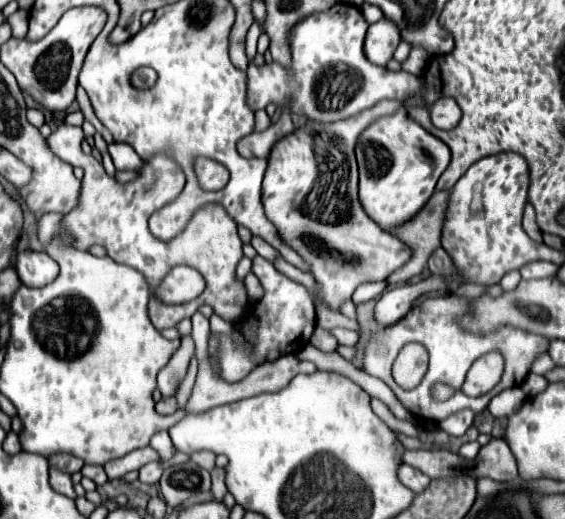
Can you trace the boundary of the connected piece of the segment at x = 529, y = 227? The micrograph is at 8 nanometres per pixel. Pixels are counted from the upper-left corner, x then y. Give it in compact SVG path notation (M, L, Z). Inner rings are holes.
M527 204L525 206L525 216L523 216L523 230L533 238L533 240L543 240L541 238L541 230L539 230L539 226L537 226L537 222L535 222L535 210L533 210L533 206L531 204Z

